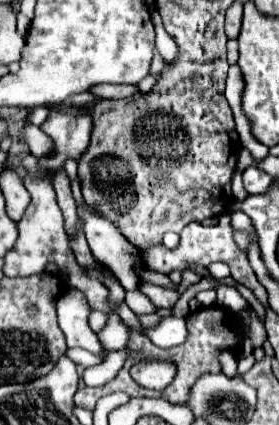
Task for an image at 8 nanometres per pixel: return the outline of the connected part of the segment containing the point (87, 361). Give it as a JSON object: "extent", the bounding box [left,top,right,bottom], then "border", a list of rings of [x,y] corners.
{"extent":[66,348,105,368],"border":[[[68,348],[66,356],[69,357],[75,364],[81,364],[83,368],[89,368],[89,366],[95,366],[95,364],[101,364],[105,354],[94,355],[82,348]]]}

